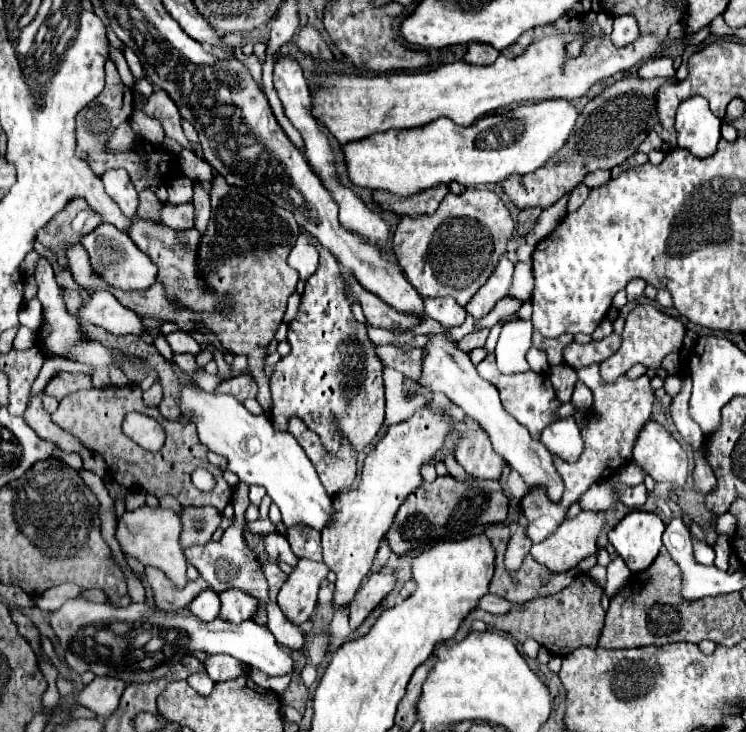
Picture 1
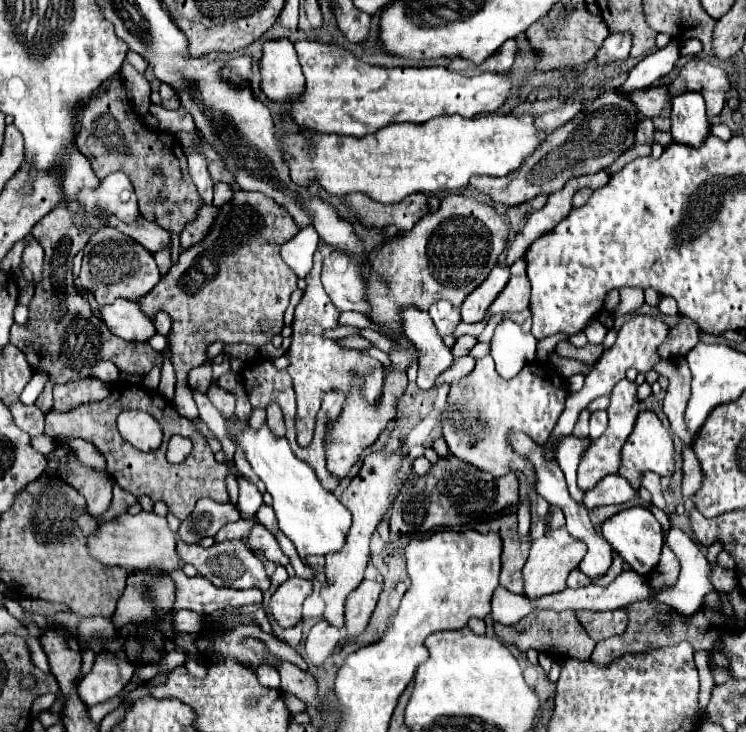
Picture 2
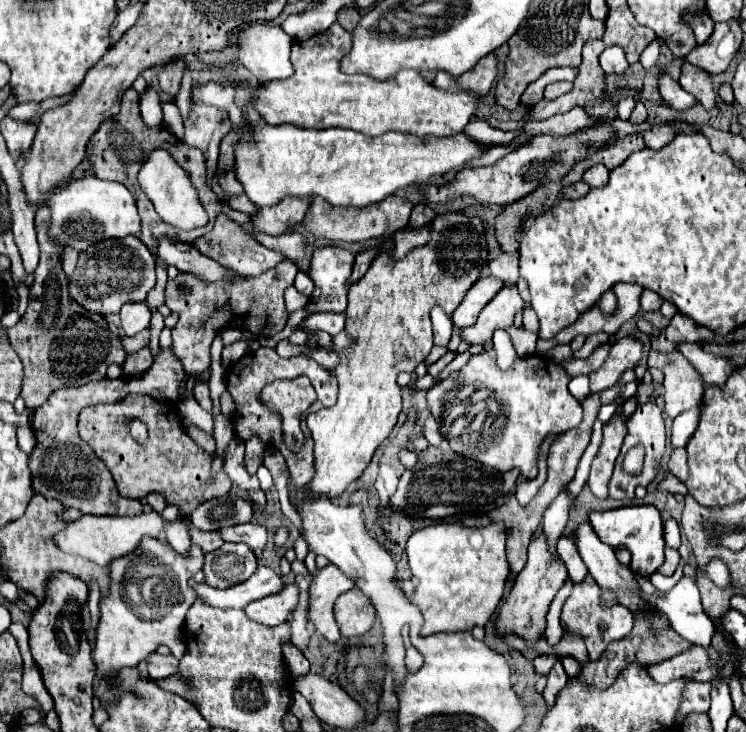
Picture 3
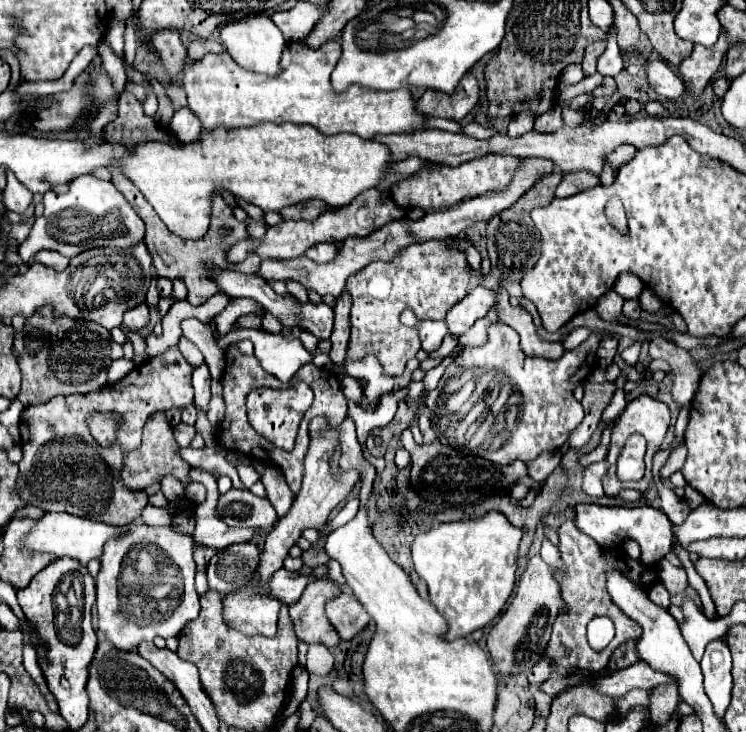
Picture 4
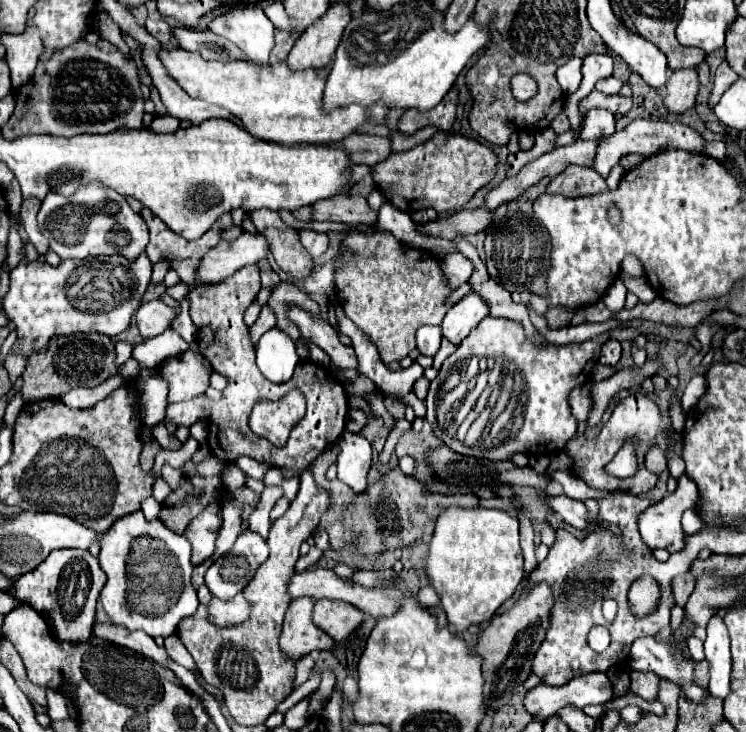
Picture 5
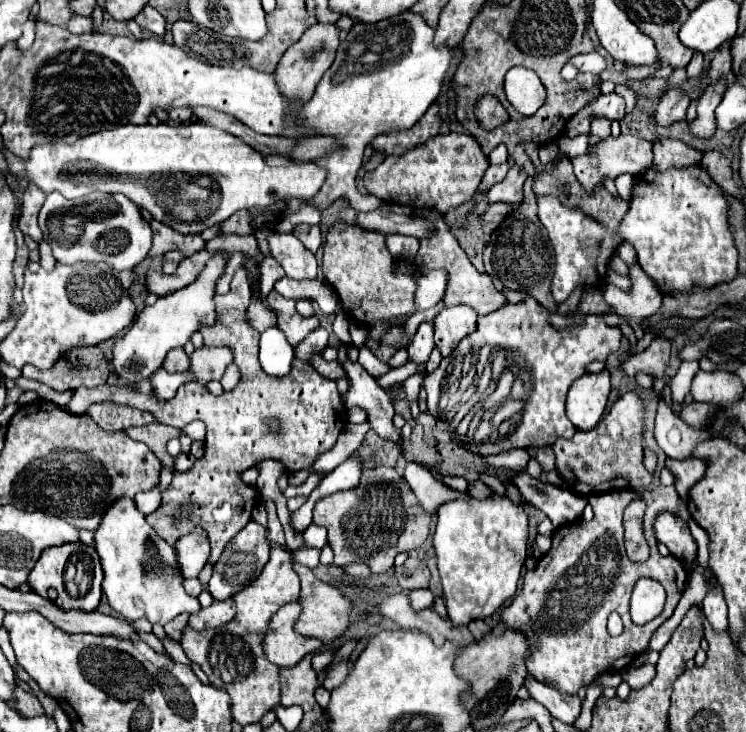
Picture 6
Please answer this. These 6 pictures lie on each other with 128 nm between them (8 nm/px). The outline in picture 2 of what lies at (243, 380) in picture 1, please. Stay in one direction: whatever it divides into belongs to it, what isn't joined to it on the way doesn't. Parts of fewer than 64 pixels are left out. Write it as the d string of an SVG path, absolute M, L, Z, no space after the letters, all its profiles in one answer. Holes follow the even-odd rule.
M216 384L210 386L210 390L206 392L208 400L222 412L222 414L234 414L234 404L236 404L236 396L224 388L218 388Z

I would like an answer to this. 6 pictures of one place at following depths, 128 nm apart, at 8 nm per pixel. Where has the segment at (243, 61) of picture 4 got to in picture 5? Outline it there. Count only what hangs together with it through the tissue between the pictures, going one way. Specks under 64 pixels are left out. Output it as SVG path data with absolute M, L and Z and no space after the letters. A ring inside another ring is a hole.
M262 8L232 10L208 26L214 34L234 42L254 66L268 66L274 48L274 24L266 18Z

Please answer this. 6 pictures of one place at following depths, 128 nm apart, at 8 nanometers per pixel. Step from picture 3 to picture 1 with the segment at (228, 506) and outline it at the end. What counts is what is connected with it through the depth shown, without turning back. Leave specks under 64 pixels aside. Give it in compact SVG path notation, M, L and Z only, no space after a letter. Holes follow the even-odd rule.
M202 506L202 508L184 508L182 510L182 534L180 534L180 544L184 548L194 546L194 544L206 544L210 542L212 534L220 526L222 512L218 512L212 506Z

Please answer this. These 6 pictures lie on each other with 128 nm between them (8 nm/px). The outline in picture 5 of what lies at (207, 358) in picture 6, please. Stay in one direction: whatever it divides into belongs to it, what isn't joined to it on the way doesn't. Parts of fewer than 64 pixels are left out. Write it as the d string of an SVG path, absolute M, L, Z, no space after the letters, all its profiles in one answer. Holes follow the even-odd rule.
M190 350L166 358L156 366L156 372L168 384L168 404L192 400L202 396L208 388L210 374L202 366L202 356Z

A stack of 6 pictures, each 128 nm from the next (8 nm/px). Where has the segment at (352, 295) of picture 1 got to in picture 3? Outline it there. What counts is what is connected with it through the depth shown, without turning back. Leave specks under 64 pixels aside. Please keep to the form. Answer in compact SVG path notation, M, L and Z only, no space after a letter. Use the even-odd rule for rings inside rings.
M324 246L324 248L318 248L314 254L312 254L312 262L310 262L310 278L314 280L316 286L322 288L322 296L316 304L308 304L304 310L298 310L294 314L290 314L288 318L288 324L282 332L278 332L276 336L270 336L270 338L260 338L260 344L262 346L268 346L268 348L276 348L278 340L282 338L288 338L296 328L298 324L312 312L346 312L346 306L348 306L348 288L350 288L350 274L352 274L352 264L354 264L354 256L344 250L344 248L338 248L338 246Z

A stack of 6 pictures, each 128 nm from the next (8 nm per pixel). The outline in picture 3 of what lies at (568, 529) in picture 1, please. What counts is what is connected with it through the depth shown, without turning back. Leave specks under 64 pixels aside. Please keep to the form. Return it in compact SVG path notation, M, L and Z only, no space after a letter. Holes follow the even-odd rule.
M538 534L536 538L532 538L530 546L528 546L528 562L526 562L524 570L516 576L514 588L506 598L506 604L502 604L502 608L500 608L498 632L500 634L514 632L514 634L526 638L528 644L534 644L534 640L544 634L548 606L554 600L556 592L564 586L566 580L568 580L566 564L562 562L562 558L558 554L552 554L548 550L546 536Z

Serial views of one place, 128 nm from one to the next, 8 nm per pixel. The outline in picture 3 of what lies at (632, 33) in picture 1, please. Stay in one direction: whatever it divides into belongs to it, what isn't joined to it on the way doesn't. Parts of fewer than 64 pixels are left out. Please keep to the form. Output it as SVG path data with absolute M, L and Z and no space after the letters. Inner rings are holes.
M608 46L600 54L600 66L604 74L620 74L628 68L628 60L624 56L624 48L618 46Z

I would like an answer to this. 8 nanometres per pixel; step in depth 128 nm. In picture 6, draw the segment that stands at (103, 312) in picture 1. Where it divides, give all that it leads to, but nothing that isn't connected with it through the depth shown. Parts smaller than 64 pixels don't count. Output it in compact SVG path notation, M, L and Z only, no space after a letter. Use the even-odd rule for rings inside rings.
M222 252L216 254L208 262L208 266L202 270L202 274L196 278L196 282L188 284L180 292L172 292L168 296L158 298L156 304L142 308L142 312L136 316L132 328L126 330L124 336L120 336L114 344L114 370L124 384L134 384L140 380L148 380L154 370L158 370L164 362L164 356L168 350L176 346L184 346L190 340L190 334L196 332L202 324L214 324L216 312L214 312L214 284L222 276L226 266L226 256Z

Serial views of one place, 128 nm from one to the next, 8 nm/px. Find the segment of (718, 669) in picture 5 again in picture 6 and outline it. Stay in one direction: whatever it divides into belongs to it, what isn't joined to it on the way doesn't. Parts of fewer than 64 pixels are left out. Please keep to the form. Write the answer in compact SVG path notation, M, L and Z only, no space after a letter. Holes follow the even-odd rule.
M710 590L702 602L706 620L716 628L716 632L728 632L728 620L726 620L726 602L722 592Z

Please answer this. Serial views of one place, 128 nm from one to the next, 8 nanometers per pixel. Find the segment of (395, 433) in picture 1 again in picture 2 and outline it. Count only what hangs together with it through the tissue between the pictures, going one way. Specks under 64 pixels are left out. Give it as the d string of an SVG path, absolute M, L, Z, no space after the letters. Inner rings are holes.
M398 444L394 450L388 452L388 448L382 448L378 452L372 452L364 458L364 464L358 472L358 476L352 478L350 486L344 490L340 496L340 502L350 510L352 514L352 526L346 536L346 544L340 552L326 554L326 586L320 590L320 596L326 602L324 618L332 626L344 626L344 604L346 598L352 590L358 588L358 584L364 578L364 570L368 566L368 556L370 556L370 540L372 534L376 532L378 524L386 518L390 512L394 498L400 494L402 484L408 482L408 476L414 474L412 462L408 462L408 470L404 470L404 462L410 460L406 444Z

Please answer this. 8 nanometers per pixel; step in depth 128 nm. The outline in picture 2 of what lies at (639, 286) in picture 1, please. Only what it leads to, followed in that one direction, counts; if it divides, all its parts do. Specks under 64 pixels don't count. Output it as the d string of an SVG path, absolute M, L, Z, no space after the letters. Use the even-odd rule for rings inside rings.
M620 288L620 304L616 308L616 316L638 310L644 304L644 290L640 288Z

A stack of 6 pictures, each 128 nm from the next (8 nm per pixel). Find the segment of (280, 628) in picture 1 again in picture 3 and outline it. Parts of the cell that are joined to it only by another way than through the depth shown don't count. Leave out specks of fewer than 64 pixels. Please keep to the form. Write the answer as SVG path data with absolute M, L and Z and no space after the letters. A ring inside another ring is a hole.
M178 518L176 522L166 522L166 540L168 544L180 552L180 554L188 554L188 544L190 544L190 536L188 536L188 528L186 528L186 520ZM224 542L218 550L204 554L204 578L214 588L230 588L256 572L258 560L246 544Z

